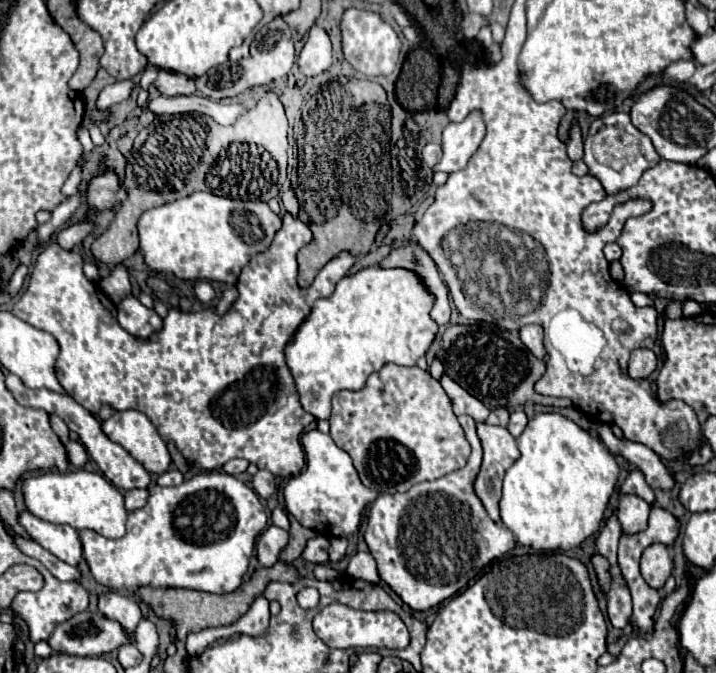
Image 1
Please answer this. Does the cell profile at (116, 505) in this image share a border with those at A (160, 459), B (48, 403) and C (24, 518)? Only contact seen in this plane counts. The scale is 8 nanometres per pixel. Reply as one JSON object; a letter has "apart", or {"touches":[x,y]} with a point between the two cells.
{"A":"apart","B":{"touches":[110,480]},"C":{"touches":[51,521]}}

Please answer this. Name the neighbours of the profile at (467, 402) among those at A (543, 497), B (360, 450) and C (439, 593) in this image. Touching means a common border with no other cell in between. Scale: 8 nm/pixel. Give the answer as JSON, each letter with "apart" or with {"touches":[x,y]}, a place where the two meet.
{"A":"apart","B":{"touches":[449,398]},"C":{"touches":[468,415]}}

